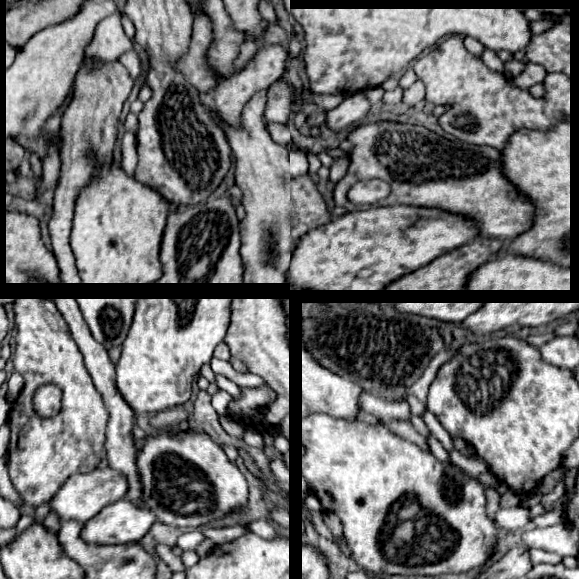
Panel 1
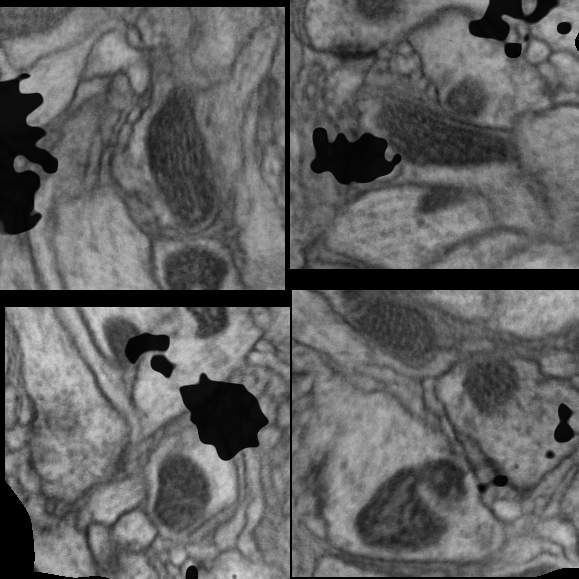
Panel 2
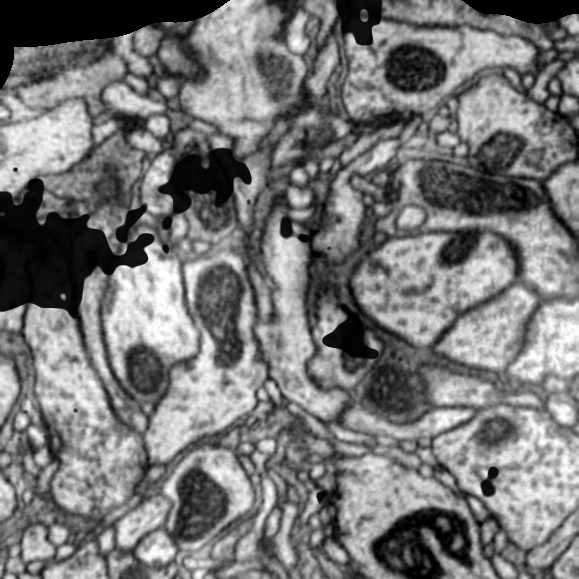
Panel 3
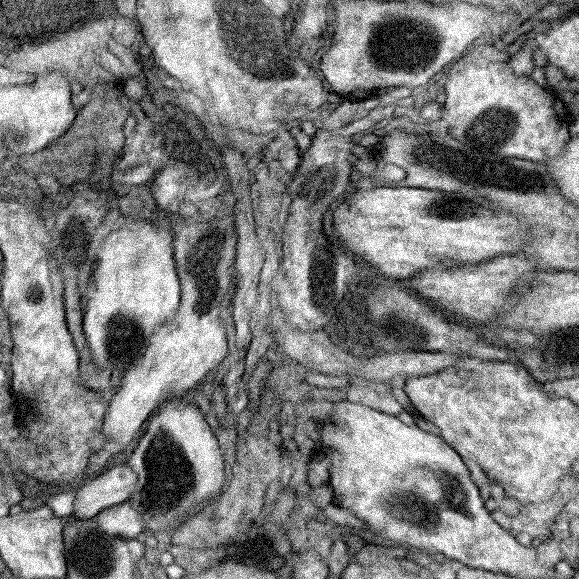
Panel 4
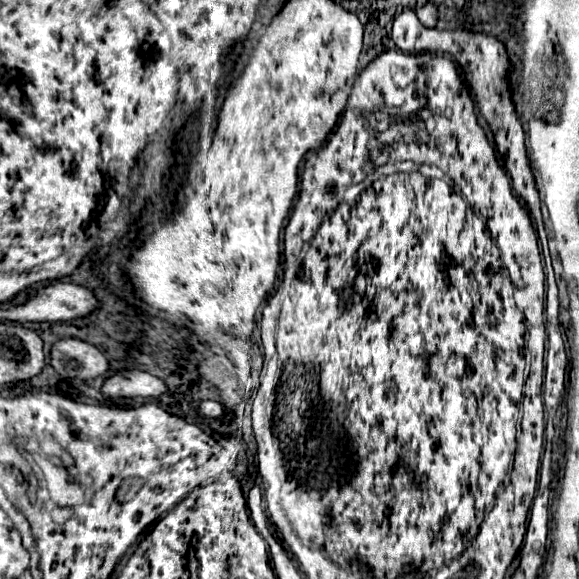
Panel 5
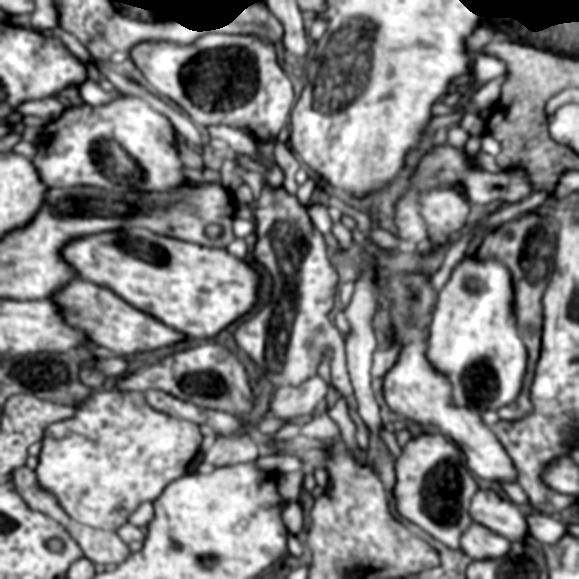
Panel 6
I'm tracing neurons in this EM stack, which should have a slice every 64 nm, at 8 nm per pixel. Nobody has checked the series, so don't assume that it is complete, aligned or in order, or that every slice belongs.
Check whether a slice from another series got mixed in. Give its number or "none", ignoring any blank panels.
5

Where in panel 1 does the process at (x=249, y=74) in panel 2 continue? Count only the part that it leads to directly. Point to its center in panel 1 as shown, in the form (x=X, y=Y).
(x=227, y=101)

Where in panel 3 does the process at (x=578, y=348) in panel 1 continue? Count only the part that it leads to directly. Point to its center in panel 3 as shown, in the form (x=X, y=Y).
(x=561, y=407)

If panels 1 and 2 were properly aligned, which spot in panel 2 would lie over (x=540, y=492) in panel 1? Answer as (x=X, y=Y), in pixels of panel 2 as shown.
(x=540, y=486)

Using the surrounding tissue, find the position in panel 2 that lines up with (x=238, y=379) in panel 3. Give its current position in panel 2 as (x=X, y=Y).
(x=223, y=346)

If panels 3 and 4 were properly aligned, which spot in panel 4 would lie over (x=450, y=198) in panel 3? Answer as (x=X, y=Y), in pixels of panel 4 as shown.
(x=434, y=164)

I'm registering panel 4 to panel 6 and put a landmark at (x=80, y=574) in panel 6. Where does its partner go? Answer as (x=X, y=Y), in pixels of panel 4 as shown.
(x=556, y=553)

